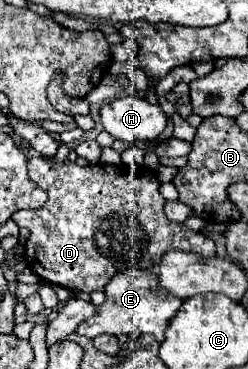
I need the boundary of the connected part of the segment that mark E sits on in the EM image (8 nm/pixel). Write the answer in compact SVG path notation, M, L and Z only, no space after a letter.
M128 269L128 275L124 271L116 273L104 291L106 291L106 301L98 307L98 315L84 321L76 329L76 333L86 335L86 337L96 337L102 333L108 333L108 335L152 333L158 341L162 341L170 319L176 315L176 309L180 309L180 305L182 305L182 301L176 299L174 295L160 291L160 285L158 285L154 271Z

